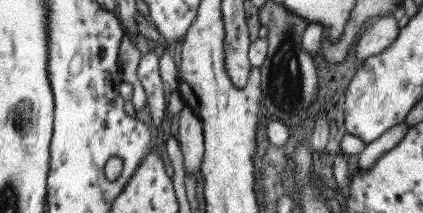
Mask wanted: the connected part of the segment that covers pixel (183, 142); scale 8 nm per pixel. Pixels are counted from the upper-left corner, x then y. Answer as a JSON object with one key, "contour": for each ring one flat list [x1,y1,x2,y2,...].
{"contour":[[188,107,179,112,178,140,183,152,184,169,194,176,201,170,203,159,203,124]]}

